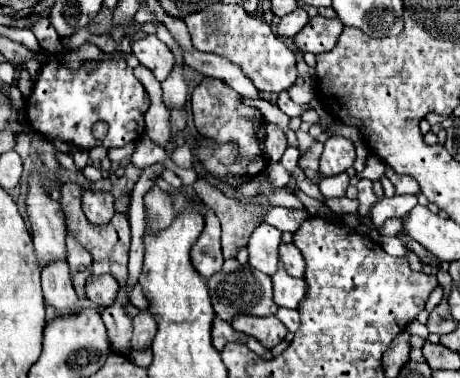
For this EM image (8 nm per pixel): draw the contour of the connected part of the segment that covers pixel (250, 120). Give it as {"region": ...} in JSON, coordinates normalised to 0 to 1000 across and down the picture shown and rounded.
{"region":[[[441,209],[437,225],[415,251],[415,294],[424,310],[424,336],[437,352],[437,362],[459,368],[476,384],[507,378],[528,421],[554,421],[559,410],[567,410],[563,373],[554,368],[554,336],[567,310],[567,294],[559,283],[533,278],[524,267],[524,251],[507,241],[489,214]]]}

